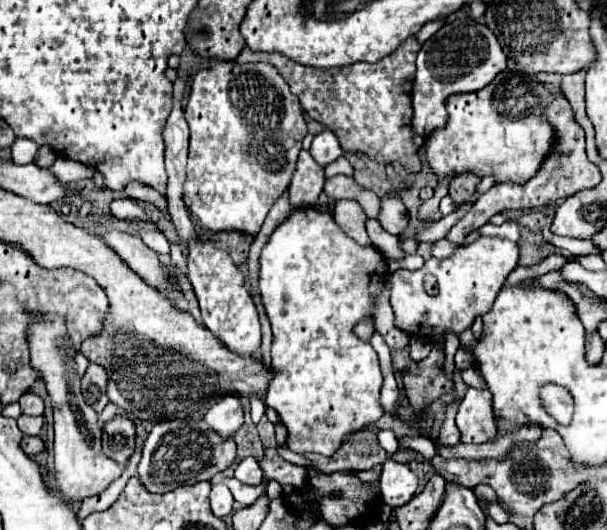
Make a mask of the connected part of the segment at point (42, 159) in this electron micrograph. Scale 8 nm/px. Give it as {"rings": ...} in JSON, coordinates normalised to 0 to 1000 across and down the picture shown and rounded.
{"rings":[[[71,274],[71,277],[64,281],[64,296],[61,296],[58,308],[61,308],[64,315],[81,315],[91,300],[94,300],[94,292],[84,289],[84,277],[81,277],[81,274]]]}

